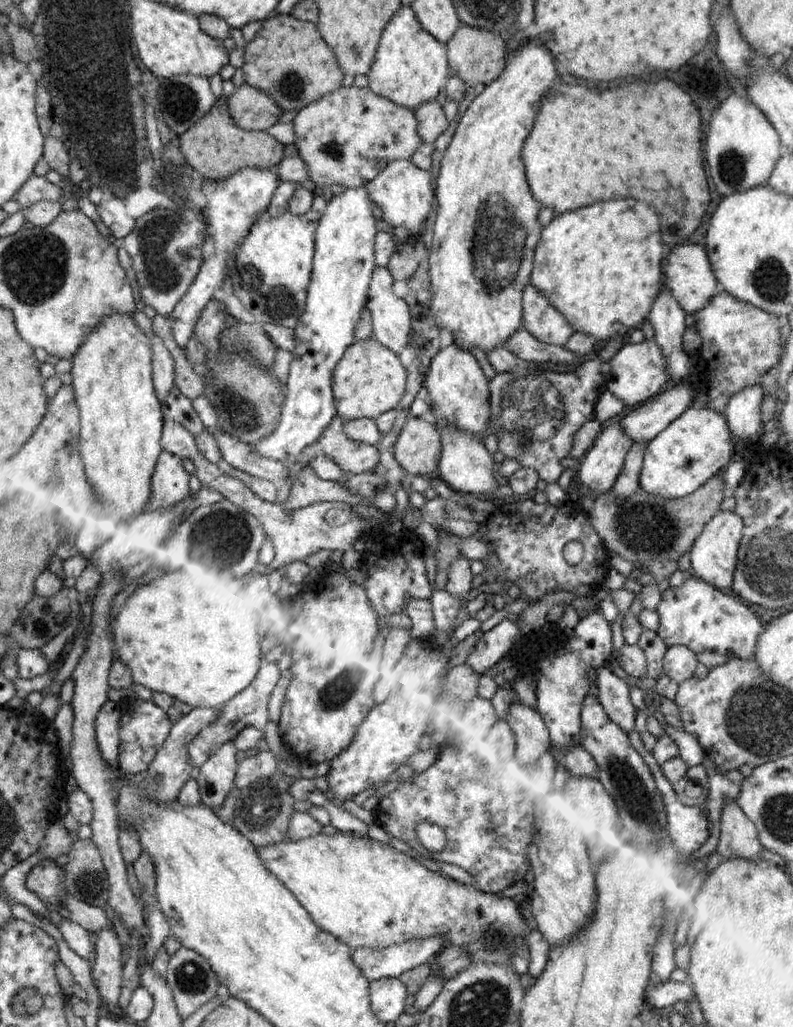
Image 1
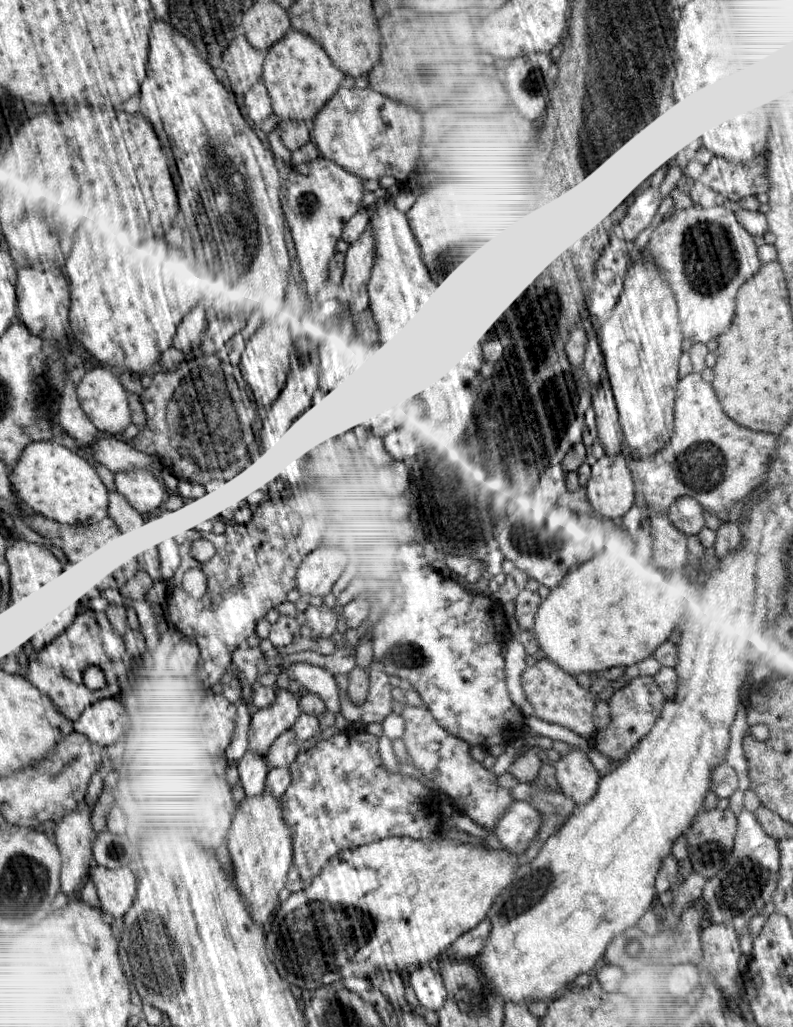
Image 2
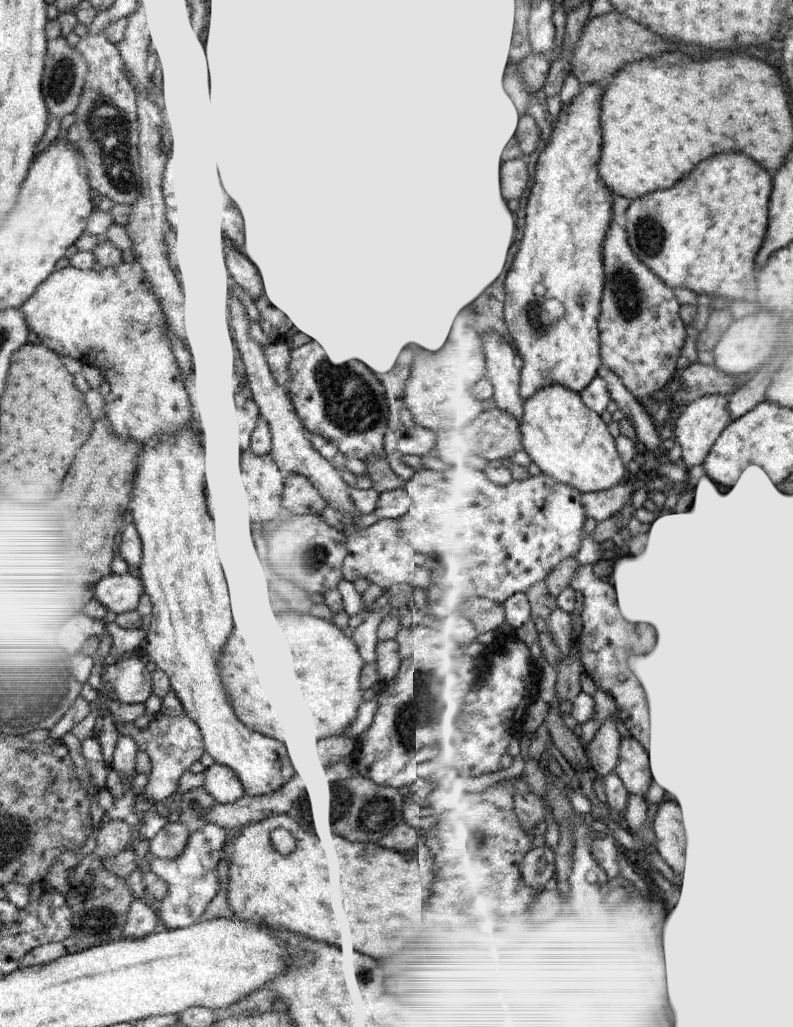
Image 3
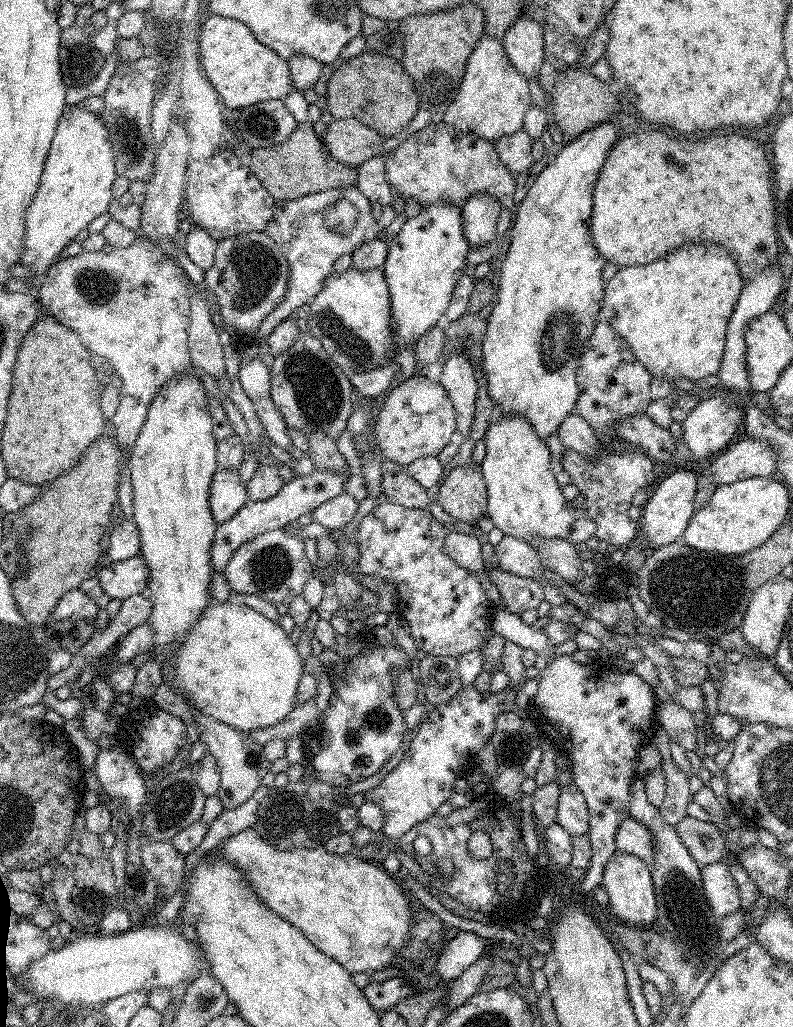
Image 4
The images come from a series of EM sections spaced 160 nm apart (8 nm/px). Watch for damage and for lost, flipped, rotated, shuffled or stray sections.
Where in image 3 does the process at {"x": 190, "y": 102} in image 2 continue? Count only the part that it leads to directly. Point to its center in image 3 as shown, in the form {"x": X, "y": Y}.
{"x": 554, "y": 294}

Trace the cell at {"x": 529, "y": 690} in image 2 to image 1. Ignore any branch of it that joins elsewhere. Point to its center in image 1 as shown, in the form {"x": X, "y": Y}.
{"x": 249, "y": 709}

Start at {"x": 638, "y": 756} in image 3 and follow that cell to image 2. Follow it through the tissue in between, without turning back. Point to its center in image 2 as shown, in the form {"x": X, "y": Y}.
{"x": 267, "y": 724}

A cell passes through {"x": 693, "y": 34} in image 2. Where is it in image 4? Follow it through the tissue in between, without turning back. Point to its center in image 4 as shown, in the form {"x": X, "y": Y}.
{"x": 78, "y": 186}

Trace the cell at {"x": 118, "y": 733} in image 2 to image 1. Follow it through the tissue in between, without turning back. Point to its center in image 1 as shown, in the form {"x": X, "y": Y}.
{"x": 680, "y": 664}

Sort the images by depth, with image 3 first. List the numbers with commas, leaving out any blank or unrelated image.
3, 4, 1, 2

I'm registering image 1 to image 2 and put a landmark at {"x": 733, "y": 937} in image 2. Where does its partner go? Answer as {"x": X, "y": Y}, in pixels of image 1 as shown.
{"x": 84, "y": 962}

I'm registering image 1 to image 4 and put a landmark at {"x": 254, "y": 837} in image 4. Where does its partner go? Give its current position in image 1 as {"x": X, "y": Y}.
{"x": 241, "y": 813}

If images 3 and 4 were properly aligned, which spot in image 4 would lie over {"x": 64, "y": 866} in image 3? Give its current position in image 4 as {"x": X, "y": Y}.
{"x": 56, "y": 849}

